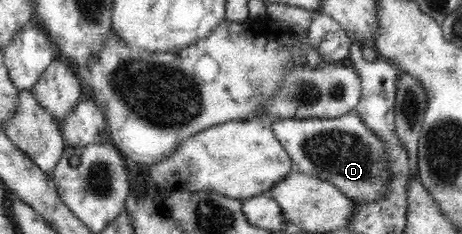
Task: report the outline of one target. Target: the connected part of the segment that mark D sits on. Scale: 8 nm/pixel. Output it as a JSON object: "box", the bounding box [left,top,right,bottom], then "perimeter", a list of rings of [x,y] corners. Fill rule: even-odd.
{"box":[269,111,392,202],"perimeter":[[[353,111],[335,119],[277,118],[269,126],[274,131],[279,144],[289,154],[293,165],[300,172],[317,176],[323,181],[332,183],[337,189],[340,189],[347,197],[353,200],[370,202],[371,200],[378,200],[386,194],[392,173],[388,170],[385,144],[381,142],[376,133],[373,133],[364,125],[361,118]]]}

